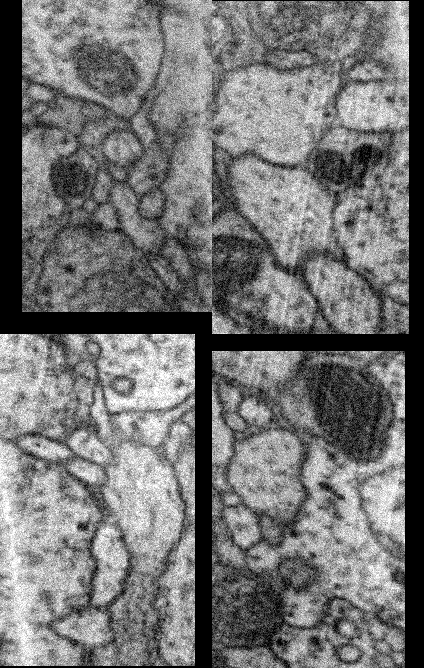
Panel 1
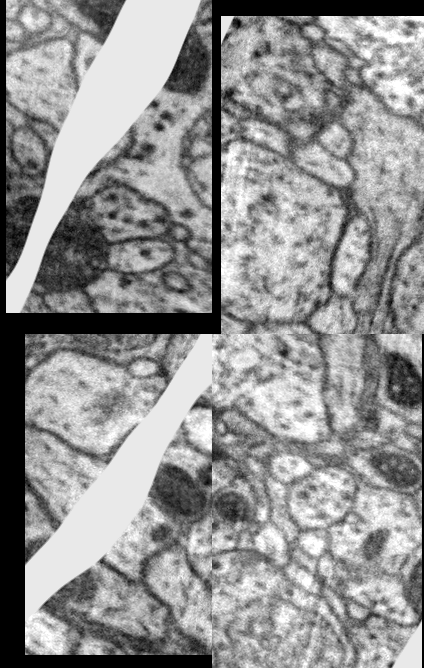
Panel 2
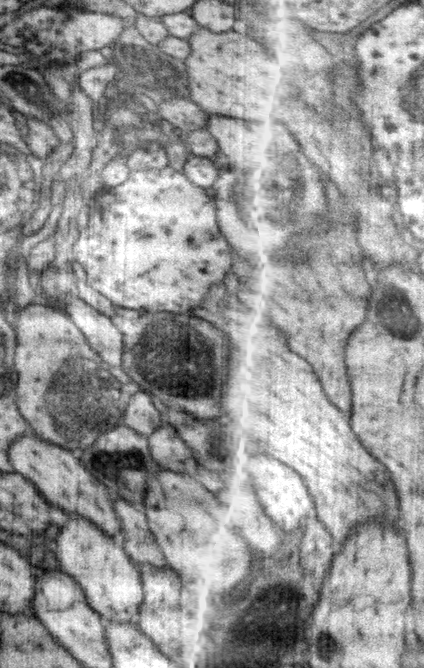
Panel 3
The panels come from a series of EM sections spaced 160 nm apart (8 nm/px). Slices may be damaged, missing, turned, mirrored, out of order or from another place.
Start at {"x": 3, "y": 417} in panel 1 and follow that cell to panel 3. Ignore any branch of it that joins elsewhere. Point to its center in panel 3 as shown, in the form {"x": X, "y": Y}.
{"x": 176, "y": 357}

